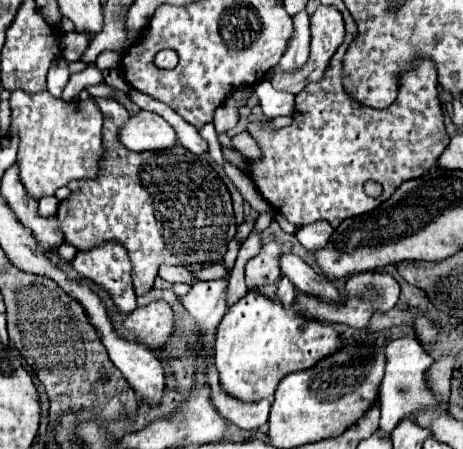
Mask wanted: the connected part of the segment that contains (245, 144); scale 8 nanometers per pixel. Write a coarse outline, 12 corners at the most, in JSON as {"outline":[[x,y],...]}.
{"outline":[[239,133],[233,141],[235,149],[249,159],[261,159],[257,141],[247,133]]}

